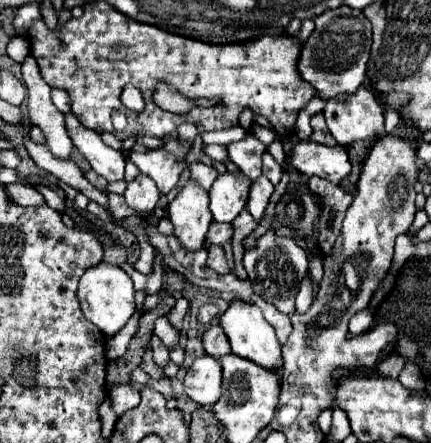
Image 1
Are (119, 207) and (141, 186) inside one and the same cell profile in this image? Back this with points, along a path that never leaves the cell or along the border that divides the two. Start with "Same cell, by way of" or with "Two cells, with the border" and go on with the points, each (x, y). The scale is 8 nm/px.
Two cells, with the border (123, 195), (125, 197), (126, 203), (128, 203), (130, 207), (133, 207), (133, 210), (144, 212), (146, 215)

